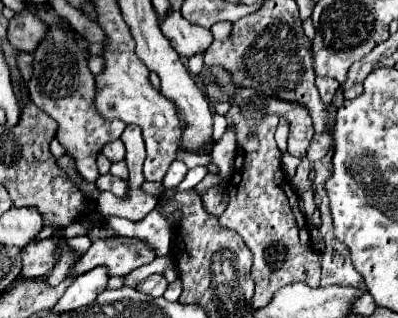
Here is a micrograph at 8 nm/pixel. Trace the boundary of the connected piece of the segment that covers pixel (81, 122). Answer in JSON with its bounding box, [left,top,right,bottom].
[29,25,125,181]

